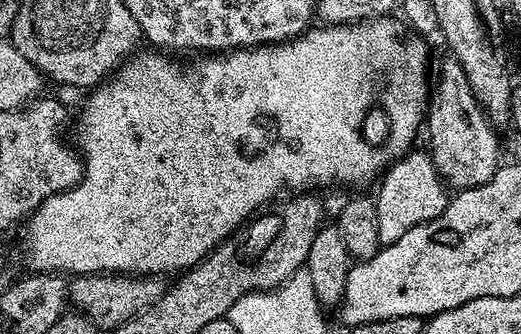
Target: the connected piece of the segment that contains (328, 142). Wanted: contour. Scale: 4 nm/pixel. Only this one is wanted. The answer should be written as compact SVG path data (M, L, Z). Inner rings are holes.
M386 16L386 17L383 17L383 18L367 18L367 19L365 19L365 21L364 21L364 22L350 22L350 23L348 23L348 24L344 24L344 25L341 25L341 26L331 26L331 25L328 25L328 24L325 24L325 25L322 25L322 26L321 26L321 27L320 27L320 28L321 28L321 29L322 29L322 30L316 30L316 28L310 28L310 29L308 29L308 30L306 30L306 31L305 31L305 33L304 33L304 34L298 34L298 35L297 35L297 37L295 37L295 38L291 38L291 39L289 39L289 41L287 41L287 42L274 42L274 43L272 43L272 44L270 44L270 45L268 45L268 46L250 46L250 47L248 47L248 48L242 48L242 49L240 49L240 50L231 50L231 51L228 51L228 52L213 52L213 53L210 53L210 54L209 54L209 55L208 55L208 56L201 56L201 57L198 57L198 58L201 58L201 59L199 59L199 60L198 60L198 62L193 62L193 63L191 63L191 64L190 64L190 66L184 66L184 64L183 64L183 63L181 63L181 62L176 62L176 60L175 60L175 59L173 59L173 58L176 58L176 57L173 57L173 56L170 56L170 55L169 55L169 54L168 54L168 53L165 53L165 52L153 52L153 53L157 53L157 54L141 54L141 53L142 53L142 52L137 52L137 53L134 53L134 54L133 54L133 55L132 55L132 57L130 57L130 58L129 58L129 59L128 59L128 61L126 61L126 62L125 62L125 63L124 63L124 64L122 64L122 65L120 65L120 66L118 66L118 67L117 67L117 69L116 69L116 71L115 71L115 74L116 74L116 76L110 76L110 77L108 77L108 78L106 78L106 79L105 79L105 81L104 81L104 82L102 82L102 83L101 83L101 85L100 85L100 86L98 86L98 87L96 87L96 89L94 89L94 90L93 90L93 91L92 91L92 93L90 93L90 94L93 94L93 95L91 95L91 96L90 96L90 98L89 98L89 99L87 99L87 100L86 100L86 102L85 102L85 107L83 107L83 108L82 108L82 110L81 110L81 115L79 115L79 116L78 116L78 118L77 118L77 142L76 142L76 141L75 141L75 146L76 146L76 149L77 149L77 150L78 150L78 151L80 151L80 153L81 153L81 154L82 154L82 155L83 155L83 161L84 161L84 163L85 163L85 175L83 175L83 176L82 176L82 178L81 178L81 182L80 182L80 183L79 183L79 185L77 185L77 186L73 186L73 187L72 187L72 188L70 188L70 190L64 190L64 191L63 191L63 193L61 193L61 194L52 194L52 196L50 196L50 197L49 197L49 198L48 198L48 199L47 199L47 200L43 200L43 204L42 204L42 205L41 205L41 206L40 206L40 207L38 207L38 209L37 209L37 210L34 210L34 211L33 211L33 213L32 213L32 215L31 215L31 217L30 217L30 218L29 218L29 219L28 219L28 222L27 222L27 225L29 225L29 227L27 227L27 228L26 228L26 230L25 230L25 246L26 246L26 248L27 248L27 249L29 249L29 254L30 254L30 256L31 256L31 257L33 257L33 267L32 267L32 269L33 269L33 270L34 270L34 271L37 271L37 272L52 272L52 273L55 273L55 274L59 274L59 275L62 275L62 276L76 276L76 275L79 275L79 274L139 274L139 275L142 275L142 276L166 276L166 275L165 275L165 274L173 274L173 275L172 275L172 276L177 276L177 275L180 275L180 274L181 274L181 273L182 273L182 272L184 272L184 271L186 271L186 270L192 270L192 269L193 269L193 267L194 267L194 266L196 266L196 265L197 265L197 263L198 263L198 262L200 262L200 261L201 261L201 259L202 259L202 258L206 258L206 257L207 257L207 255L208 255L208 254L209 254L209 253L210 253L210 252L212 252L212 251L213 251L213 249L215 249L215 248L216 248L216 246L220 246L220 245L221 245L221 243L222 243L222 242L224 242L224 241L226 241L226 239L228 239L228 238L229 238L229 237L230 237L230 236L233 236L233 235L236 235L236 234L237 234L237 233L238 233L238 230L239 230L239 228L241 228L241 227L244 227L244 226L245 226L245 225L246 225L246 223L248 223L248 222L249 222L249 221L250 221L250 219L252 219L252 218L253 218L253 217L254 217L254 215L256 215L256 214L257 214L257 213L258 213L258 211L260 211L260 210L261 210L261 209L262 209L262 208L265 208L265 207L268 207L268 206L269 206L269 205L270 205L270 203L272 203L272 202L273 202L273 201L274 201L274 199L276 199L276 198L277 198L277 197L278 197L278 196L281 196L281 195L284 195L284 194L285 194L285 193L286 193L286 192L313 192L313 191L316 191L316 190L317 190L317 189L318 189L318 188L317 188L317 187L316 187L316 186L361 186L361 185L363 185L363 184L364 184L364 182L369 182L369 181L371 181L371 180L372 180L372 178L373 178L373 177L375 177L375 178L374 178L374 179L376 179L376 178L377 178L377 177L378 177L378 175L380 175L380 174L381 174L381 173L382 173L382 171L384 171L384 170L385 170L385 169L386 169L386 166L387 166L387 163L388 163L388 162L389 162L389 161L390 161L390 158L389 158L389 154L388 154L388 152L387 152L387 151L385 151L385 150L380 150L380 148L379 148L379 147L377 147L377 146L372 146L372 144L371 144L371 143L369 143L369 142L364 142L364 140L363 140L363 139L361 139L361 125L363 125L363 124L364 124L364 122L365 122L365 113L367 113L367 112L368 112L368 110L369 110L369 109L371 109L371 108L372 108L372 106L373 106L373 105L375 105L375 104L376 104L376 102L377 102L377 101L381 101L381 106L382 106L382 108L383 108L383 109L385 109L385 114L386 114L386 116L387 116L387 117L389 117L389 150L390 150L390 152L391 152L391 153L393 153L393 156L401 156L401 155L404 155L404 154L405 154L405 153L406 153L406 151L408 151L408 150L409 150L409 149L410 149L410 147L412 147L412 146L413 146L413 145L414 145L414 143L416 143L416 142L413 142L413 141L415 141L415 140L416 140L416 138L417 138L417 133L419 133L419 132L420 132L420 130L423 130L423 123L424 123L424 122L425 122L425 121L426 121L426 118L427 118L427 107L428 107L428 105L429 105L429 103L430 103L430 101L431 101L431 82L430 82L430 79L429 79L429 82L428 82L428 80L427 80L427 79L425 79L425 65L427 65L427 64L428 64L428 62L429 62L429 50L428 50L428 48L427 48L427 47L425 47L425 42L426 42L426 39L425 39L425 38L424 38L424 37L422 37L422 35L420 35L420 34L418 34L418 33L416 33L416 32L410 32L410 31L409 31L409 30L408 30L408 29L407 29L407 26L406 26L406 23L405 23L405 22L404 22L404 21L401 21L401 20L399 20L399 22L396 22L396 20L395 20L395 19L396 19L396 17L393 17L393 16Z

